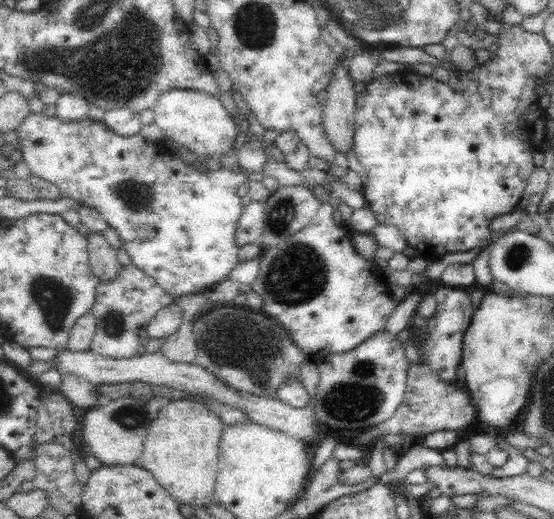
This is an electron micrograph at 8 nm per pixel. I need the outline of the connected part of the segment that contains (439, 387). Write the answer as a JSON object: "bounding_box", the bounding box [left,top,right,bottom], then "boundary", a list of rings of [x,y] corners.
{"bounding_box":[350,364,477,445],"boundary":[[[411,364],[410,367],[404,401],[395,415],[384,423],[367,428],[357,440],[353,439],[350,443],[366,445],[380,434],[411,434],[414,437],[423,437],[442,430],[456,431],[477,419],[471,397],[461,384],[443,382],[427,364]]]}

